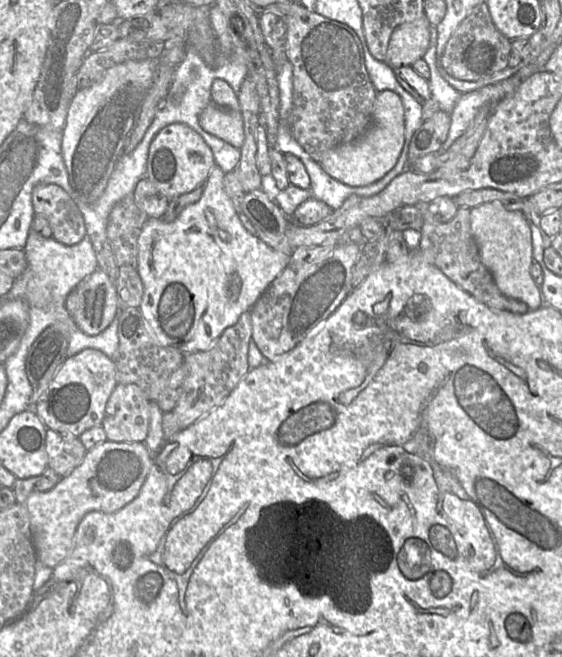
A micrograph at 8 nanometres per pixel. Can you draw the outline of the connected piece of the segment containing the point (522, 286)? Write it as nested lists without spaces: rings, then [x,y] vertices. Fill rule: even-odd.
[[[492,201],[471,209],[470,224],[481,261],[492,274],[501,293],[524,302],[529,310],[543,306],[541,289],[530,273],[534,263],[532,221],[523,212],[509,210],[501,202]]]

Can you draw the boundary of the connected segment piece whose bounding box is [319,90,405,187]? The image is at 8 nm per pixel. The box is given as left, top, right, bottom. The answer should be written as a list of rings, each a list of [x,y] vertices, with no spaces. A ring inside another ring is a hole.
[[[390,90],[377,94],[368,130],[358,139],[327,151],[319,162],[334,179],[354,187],[370,185],[397,164],[405,144],[404,107],[400,96]]]

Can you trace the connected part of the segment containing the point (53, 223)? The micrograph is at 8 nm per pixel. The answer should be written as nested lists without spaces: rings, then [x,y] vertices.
[[[41,184],[32,194],[34,212],[48,220],[52,238],[65,245],[78,244],[86,236],[82,212],[60,186]]]

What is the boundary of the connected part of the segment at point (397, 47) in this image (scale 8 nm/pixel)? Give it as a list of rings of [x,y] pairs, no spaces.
[[[425,15],[397,27],[391,35],[384,62],[397,69],[423,59],[430,46],[431,29]]]

